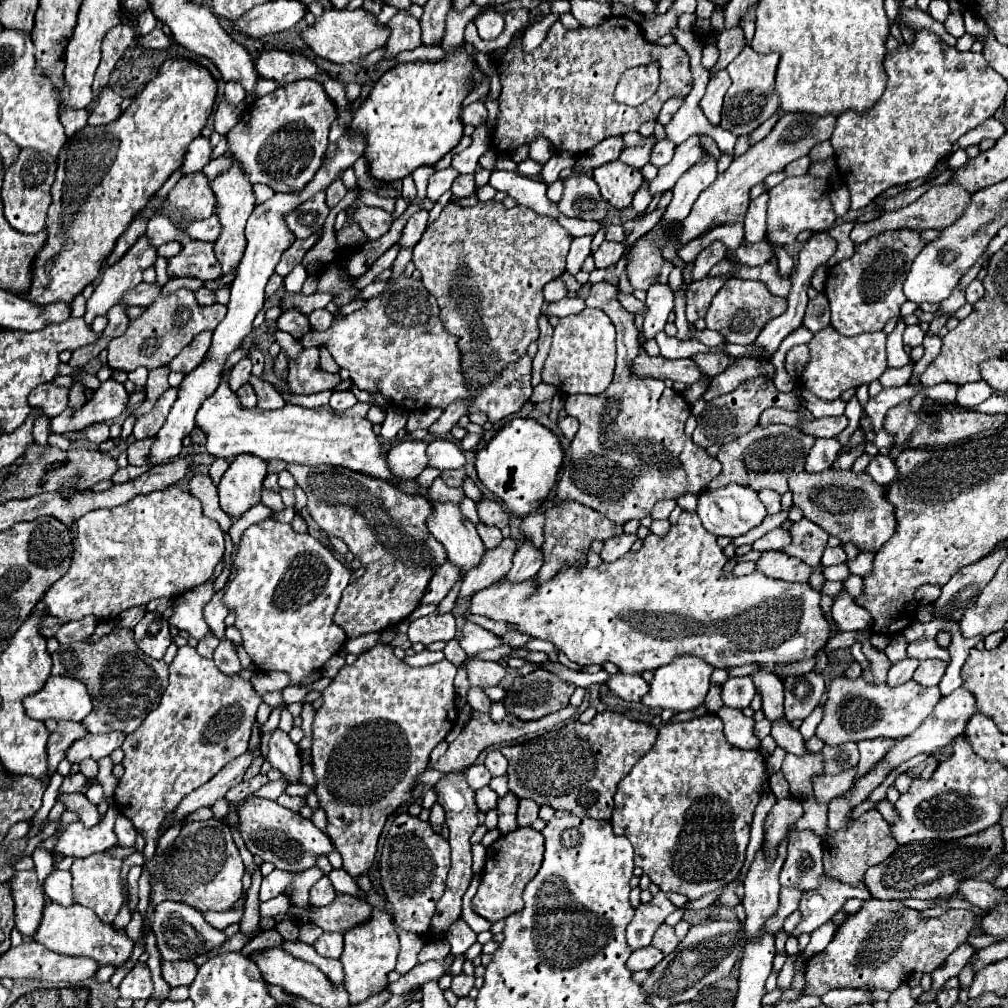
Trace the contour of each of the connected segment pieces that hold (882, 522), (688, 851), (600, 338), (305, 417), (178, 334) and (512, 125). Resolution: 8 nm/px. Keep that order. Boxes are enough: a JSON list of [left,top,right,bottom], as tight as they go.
[[790,469,896,553],[614,713,768,901],[542,307,616,395],[196,381,428,497],[108,289,226,373],[492,15,692,155]]

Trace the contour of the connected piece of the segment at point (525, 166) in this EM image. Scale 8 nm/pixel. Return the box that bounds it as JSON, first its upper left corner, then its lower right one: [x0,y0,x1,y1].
[518,159,542,177]

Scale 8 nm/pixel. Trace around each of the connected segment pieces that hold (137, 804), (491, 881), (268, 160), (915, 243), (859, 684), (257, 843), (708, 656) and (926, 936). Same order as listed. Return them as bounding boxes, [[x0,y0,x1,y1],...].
[[114,645,262,863],[472,827,544,923],[226,79,338,193],[824,231,924,337],[816,677,942,745],[238,799,334,871],[472,513,828,673],[806,899,976,997]]

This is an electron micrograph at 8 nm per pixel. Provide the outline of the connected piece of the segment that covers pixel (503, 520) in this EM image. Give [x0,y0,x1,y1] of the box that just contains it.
[476,497,508,529]

